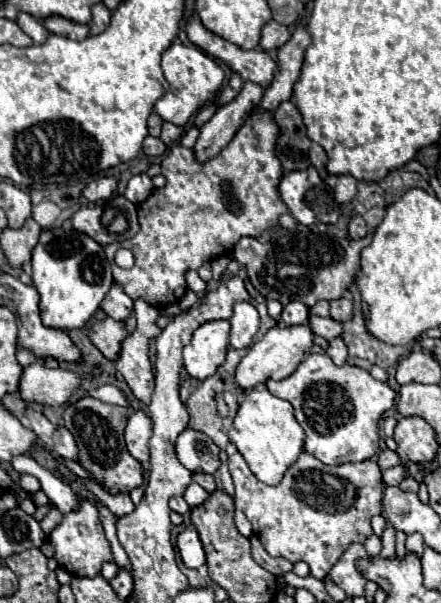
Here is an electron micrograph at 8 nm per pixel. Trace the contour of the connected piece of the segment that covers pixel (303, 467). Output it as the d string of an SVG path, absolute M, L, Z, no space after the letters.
M239 452L229 458L229 470L233 476L233 484L235 484L235 496L233 496L235 508L245 512L247 520L253 526L253 534L261 540L265 550L271 556L281 556L281 558L287 558L289 562L297 562L297 560L307 562L311 568L311 576L319 580L325 578L331 566L347 550L347 546L355 542L363 544L373 534L371 518L375 514L381 514L383 480L381 480L381 470L375 460L327 466L315 456L301 452L297 462L285 472L283 480L277 486L267 486L259 482Z

